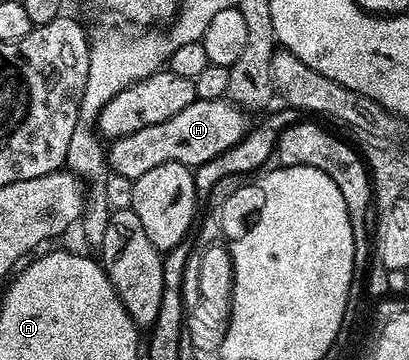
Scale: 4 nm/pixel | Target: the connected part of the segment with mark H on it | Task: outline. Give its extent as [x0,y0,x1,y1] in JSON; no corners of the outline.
[107,97,246,180]

